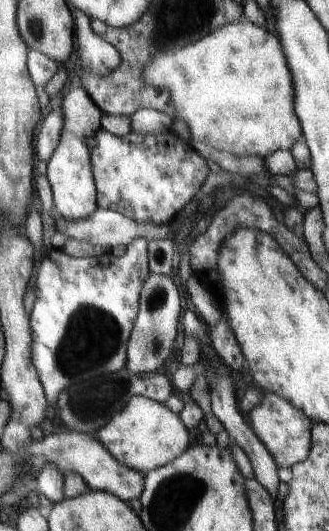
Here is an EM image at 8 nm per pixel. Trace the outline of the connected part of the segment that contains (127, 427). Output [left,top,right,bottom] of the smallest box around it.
[97,395,188,475]

